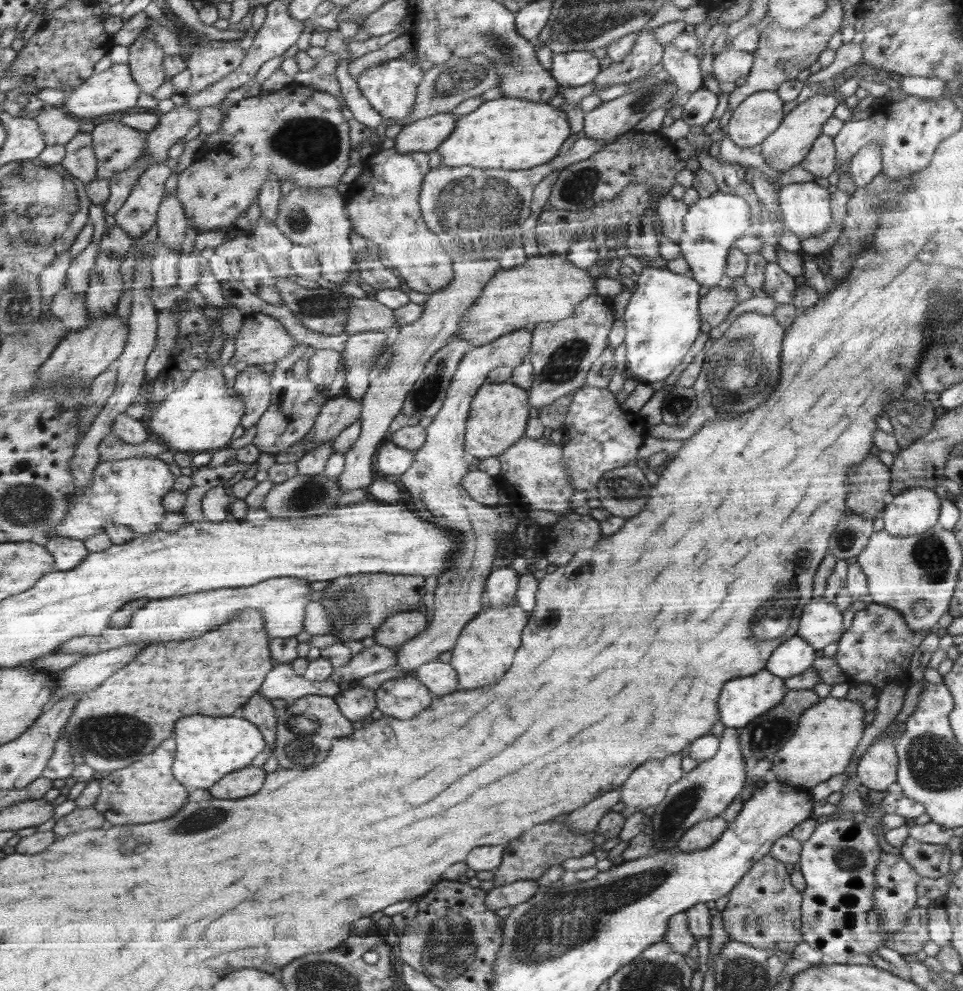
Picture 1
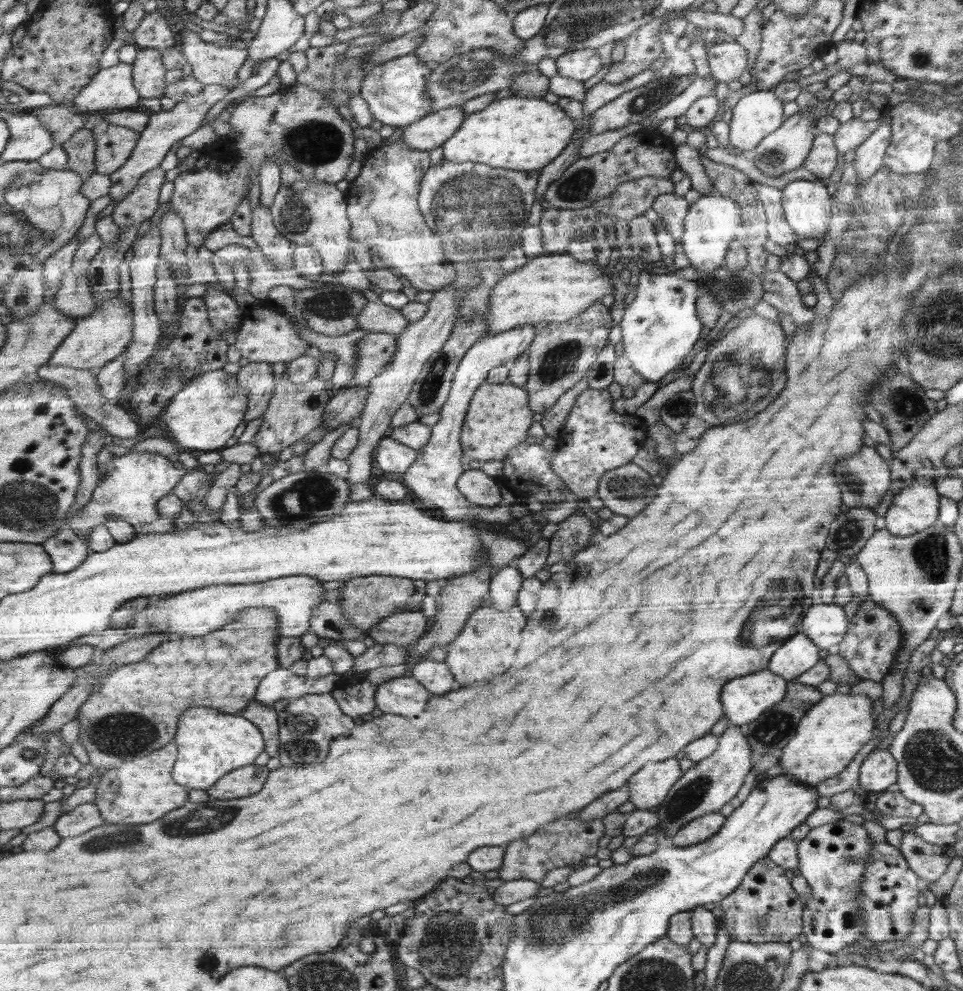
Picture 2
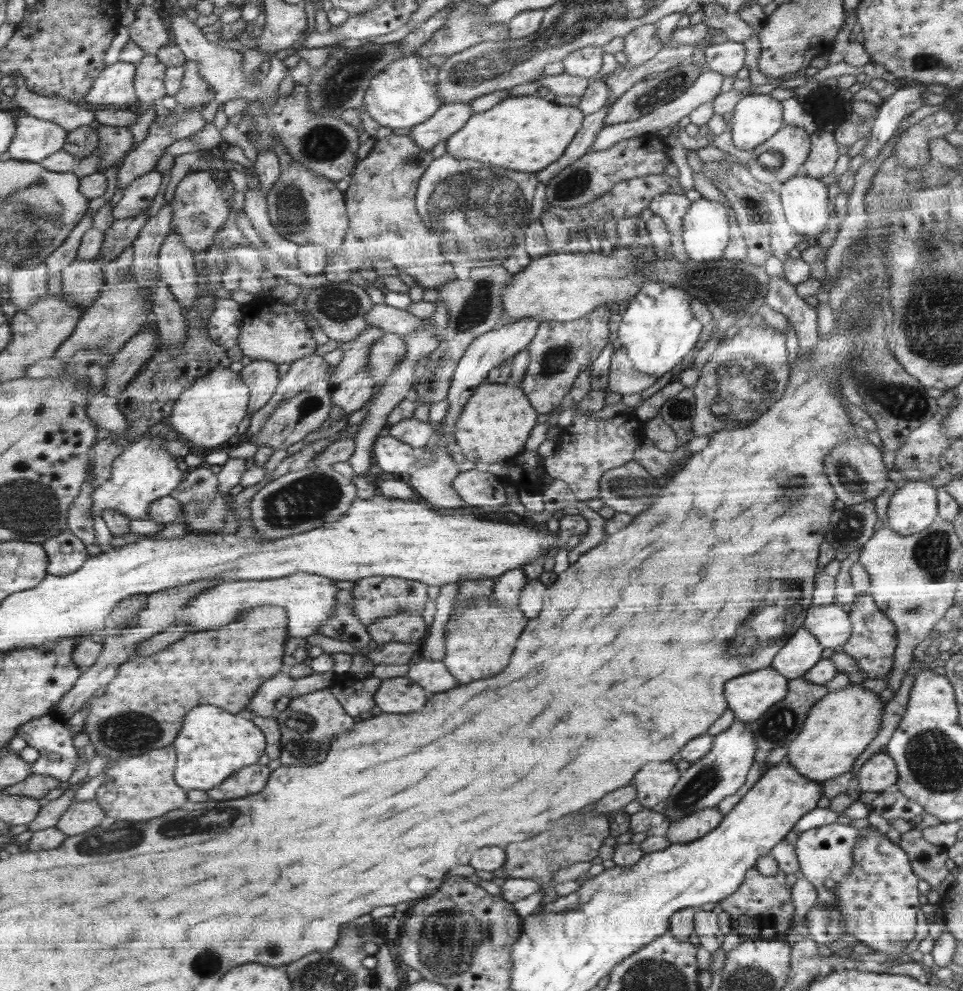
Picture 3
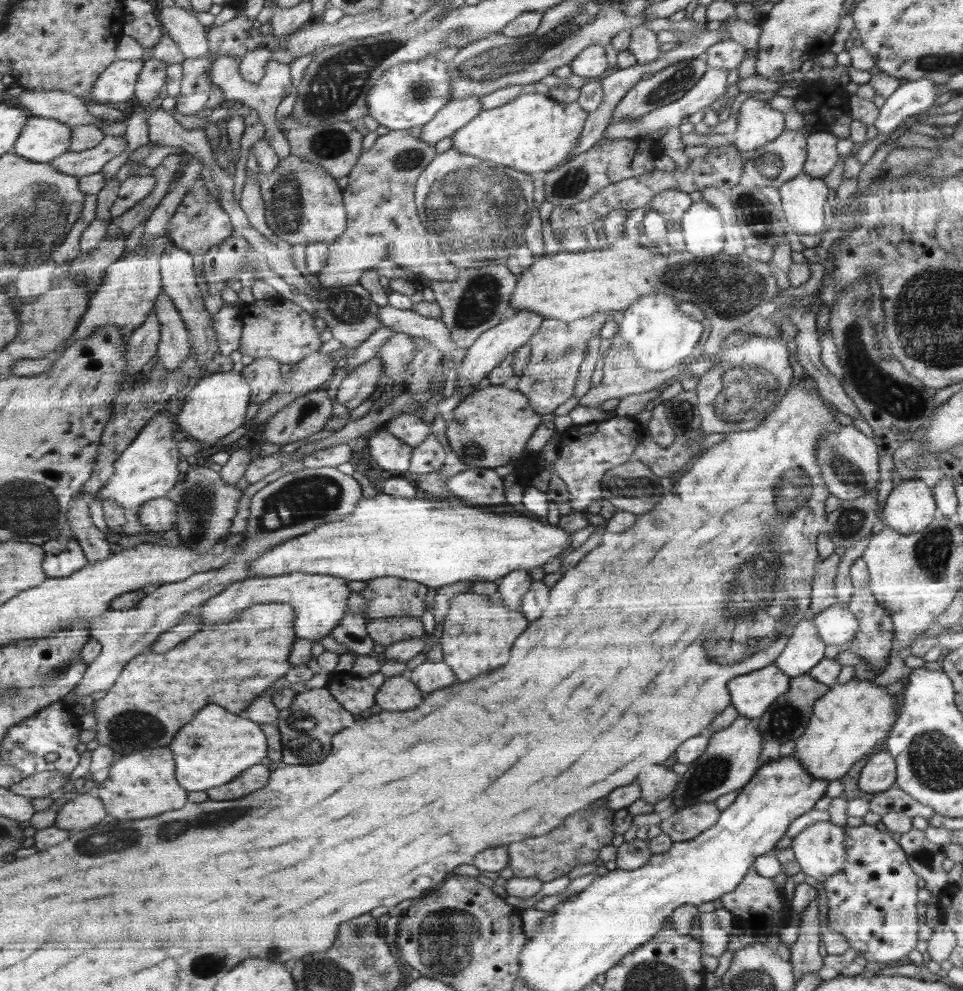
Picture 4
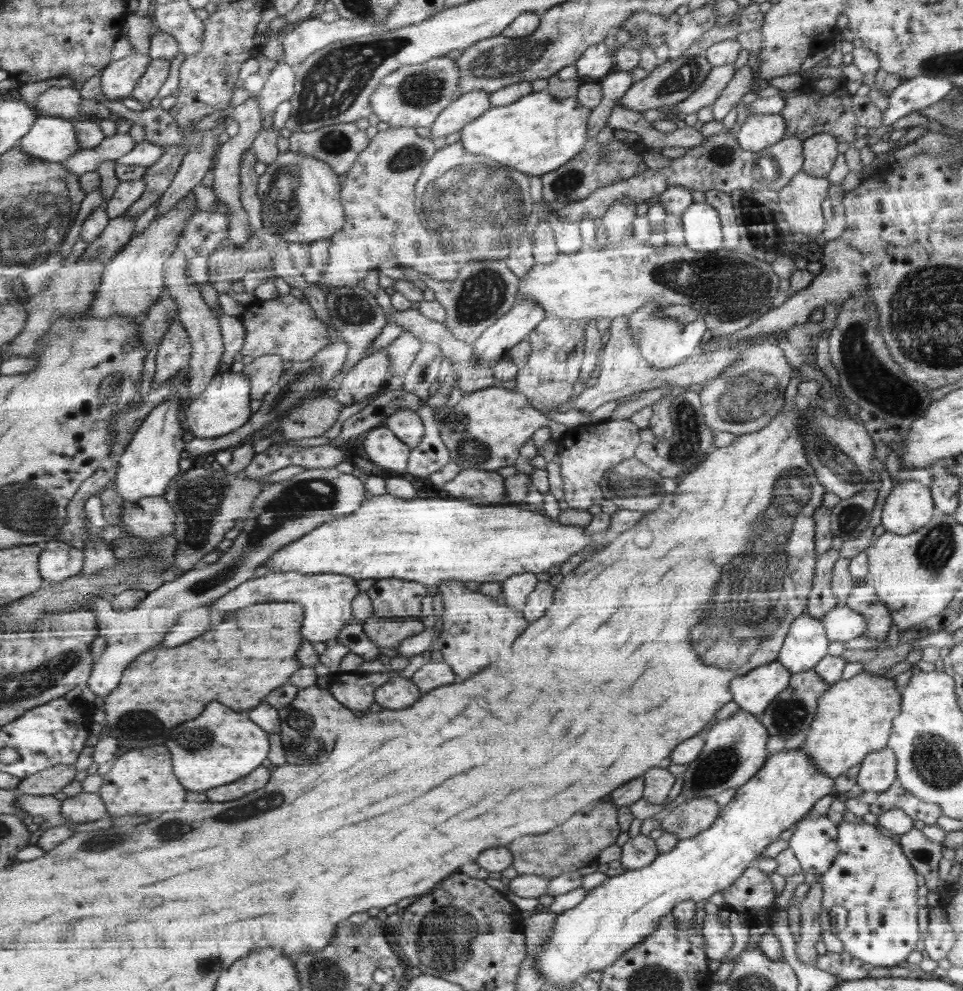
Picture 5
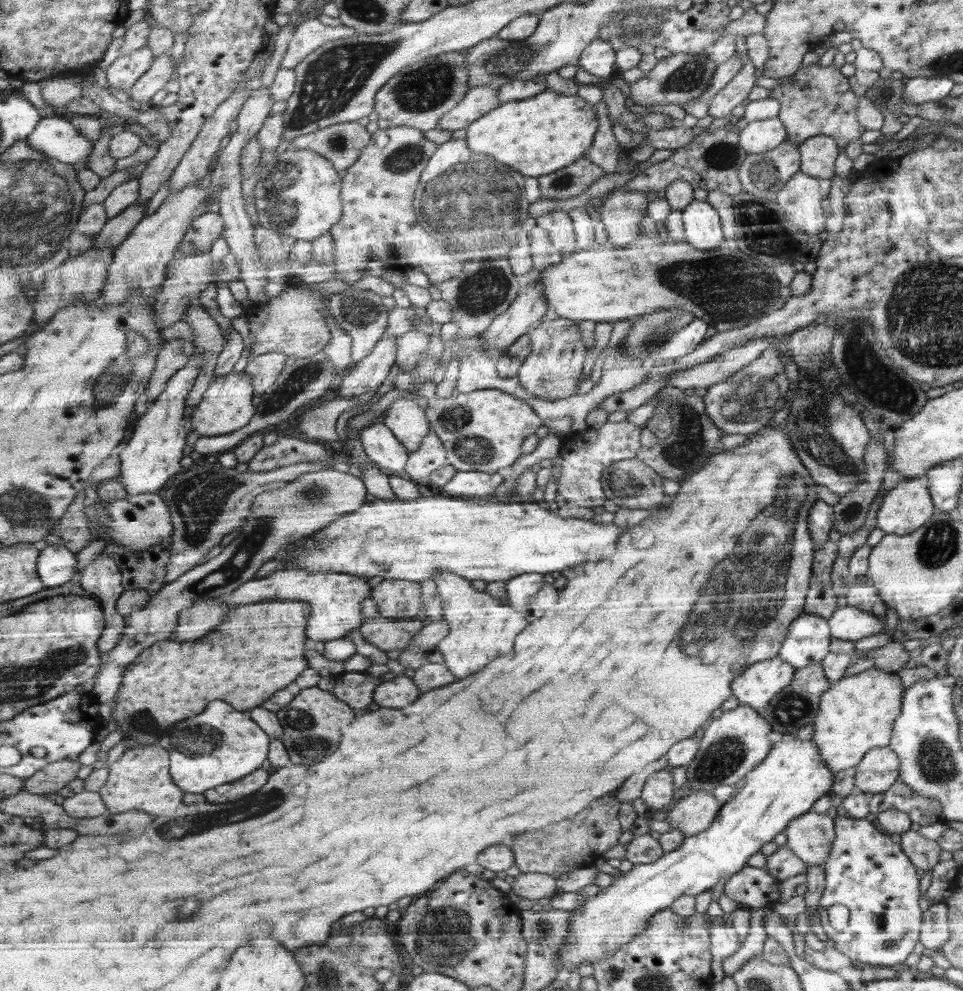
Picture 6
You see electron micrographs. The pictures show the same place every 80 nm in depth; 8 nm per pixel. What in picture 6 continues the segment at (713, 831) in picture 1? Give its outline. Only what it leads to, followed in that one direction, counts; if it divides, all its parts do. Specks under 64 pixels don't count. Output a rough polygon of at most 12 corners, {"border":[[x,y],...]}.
{"border":[[702,790],[684,796],[660,817],[691,837],[720,814],[717,797]]}

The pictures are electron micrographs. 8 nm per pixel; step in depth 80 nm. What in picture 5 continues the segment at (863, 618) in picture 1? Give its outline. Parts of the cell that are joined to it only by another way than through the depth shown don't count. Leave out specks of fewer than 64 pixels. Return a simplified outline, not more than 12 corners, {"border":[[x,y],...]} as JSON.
{"border":[[869,580],[856,583],[845,606],[868,621],[864,635],[884,648],[889,607]]}

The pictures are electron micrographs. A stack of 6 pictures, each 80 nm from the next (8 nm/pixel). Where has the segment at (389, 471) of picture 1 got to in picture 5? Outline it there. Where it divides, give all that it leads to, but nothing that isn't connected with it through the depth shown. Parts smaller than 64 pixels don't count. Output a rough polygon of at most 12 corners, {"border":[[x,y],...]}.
{"border":[[382,424],[364,438],[370,461],[404,474],[411,449]]}

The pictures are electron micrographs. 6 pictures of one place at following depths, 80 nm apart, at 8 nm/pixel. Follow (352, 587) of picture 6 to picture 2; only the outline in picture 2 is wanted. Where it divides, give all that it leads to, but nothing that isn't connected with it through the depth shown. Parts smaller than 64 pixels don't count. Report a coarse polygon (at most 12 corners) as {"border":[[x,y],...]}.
{"border":[[292,575],[163,598],[128,628],[70,646],[108,650],[144,635],[204,636],[242,610],[272,609],[280,637],[309,632],[323,581]]}

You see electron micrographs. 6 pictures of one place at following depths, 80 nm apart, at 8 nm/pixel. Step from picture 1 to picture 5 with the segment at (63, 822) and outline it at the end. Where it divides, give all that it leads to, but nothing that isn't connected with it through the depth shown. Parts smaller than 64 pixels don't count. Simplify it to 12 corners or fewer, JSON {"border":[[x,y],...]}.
{"border":[[84,791],[63,801],[63,815],[93,823],[110,814],[99,793]]}

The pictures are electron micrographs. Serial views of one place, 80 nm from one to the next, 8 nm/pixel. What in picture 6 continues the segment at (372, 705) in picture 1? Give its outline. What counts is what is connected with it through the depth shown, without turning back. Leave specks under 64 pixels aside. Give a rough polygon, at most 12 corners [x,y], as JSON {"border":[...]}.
{"border":[[344,672],[332,692],[354,708],[372,704],[382,682],[367,672]]}

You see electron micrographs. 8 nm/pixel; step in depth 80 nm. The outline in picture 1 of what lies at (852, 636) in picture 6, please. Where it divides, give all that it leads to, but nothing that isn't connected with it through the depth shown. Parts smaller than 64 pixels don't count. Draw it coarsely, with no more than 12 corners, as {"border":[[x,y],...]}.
{"border":[[815,599],[797,635],[818,650],[844,634],[837,605]]}

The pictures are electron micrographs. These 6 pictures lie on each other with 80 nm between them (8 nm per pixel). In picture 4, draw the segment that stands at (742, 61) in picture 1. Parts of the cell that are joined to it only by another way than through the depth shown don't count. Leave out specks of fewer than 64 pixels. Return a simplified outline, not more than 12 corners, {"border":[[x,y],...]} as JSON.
{"border":[[723,37],[704,55],[714,69],[735,70],[746,48]]}

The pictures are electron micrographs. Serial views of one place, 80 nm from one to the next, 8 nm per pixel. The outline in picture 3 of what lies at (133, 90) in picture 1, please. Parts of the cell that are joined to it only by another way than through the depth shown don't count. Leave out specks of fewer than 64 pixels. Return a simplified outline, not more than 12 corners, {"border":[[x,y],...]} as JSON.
{"border":[[118,61],[83,102],[94,109],[138,102],[134,62]]}

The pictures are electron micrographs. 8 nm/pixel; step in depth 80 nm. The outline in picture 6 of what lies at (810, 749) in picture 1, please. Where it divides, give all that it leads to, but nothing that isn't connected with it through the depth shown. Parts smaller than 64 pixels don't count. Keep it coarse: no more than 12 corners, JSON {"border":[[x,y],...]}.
{"border":[[875,666],[822,693],[811,738],[834,772],[889,746],[905,694]]}

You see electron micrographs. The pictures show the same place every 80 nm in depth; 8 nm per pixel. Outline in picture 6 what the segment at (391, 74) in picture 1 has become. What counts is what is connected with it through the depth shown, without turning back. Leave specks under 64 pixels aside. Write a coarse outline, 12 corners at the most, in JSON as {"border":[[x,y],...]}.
{"border":[[466,57],[410,64],[376,94],[389,127],[437,128],[470,91]]}

